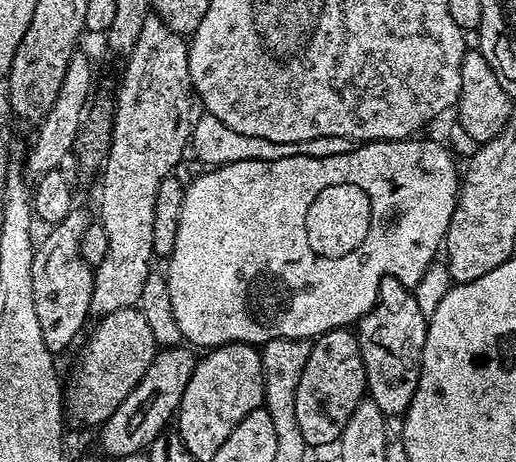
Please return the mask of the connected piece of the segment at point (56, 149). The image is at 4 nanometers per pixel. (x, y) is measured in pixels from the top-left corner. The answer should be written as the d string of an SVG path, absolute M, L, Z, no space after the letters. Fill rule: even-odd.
M82 51L75 52L74 58L68 63L68 71L64 71L64 83L60 83L60 92L56 95L56 103L37 122L38 134L34 137L34 146L26 153L27 174L41 175L59 168L66 156L71 156L72 150L78 144L78 132L82 126L82 118L86 106L90 104L94 85L94 69ZM30 172L30 173L29 173Z

